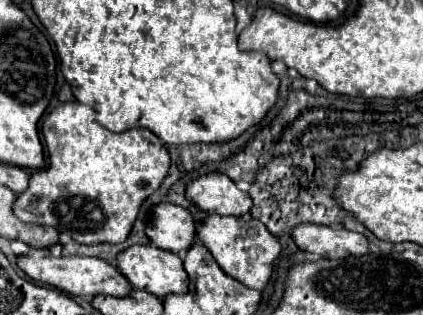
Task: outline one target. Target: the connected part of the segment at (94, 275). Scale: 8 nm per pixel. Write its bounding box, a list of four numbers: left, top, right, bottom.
[17,250,131,296]

